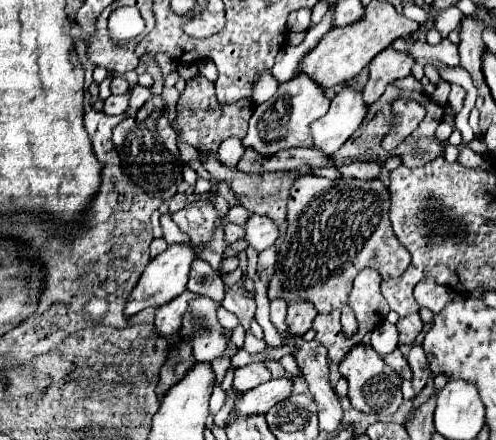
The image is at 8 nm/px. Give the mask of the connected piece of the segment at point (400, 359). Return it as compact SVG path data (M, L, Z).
M400 349L392 351L390 355L386 355L386 357L384 357L384 361L386 361L390 367L394 367L394 369L396 369L396 371L402 375L402 379L412 379L412 371L410 371L410 365L408 365L406 357L400 353Z

